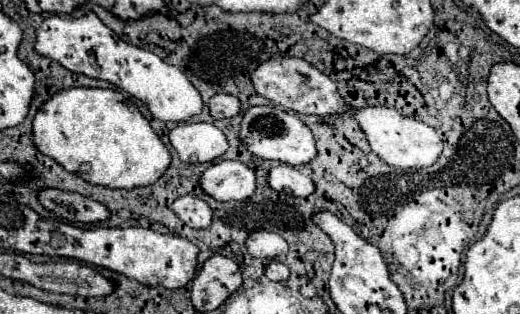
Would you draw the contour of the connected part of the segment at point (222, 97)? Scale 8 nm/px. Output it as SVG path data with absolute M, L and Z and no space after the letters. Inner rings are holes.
M219 93L209 99L207 107L209 107L209 115L213 119L225 119L225 117L233 117L239 113L239 99L233 95Z

